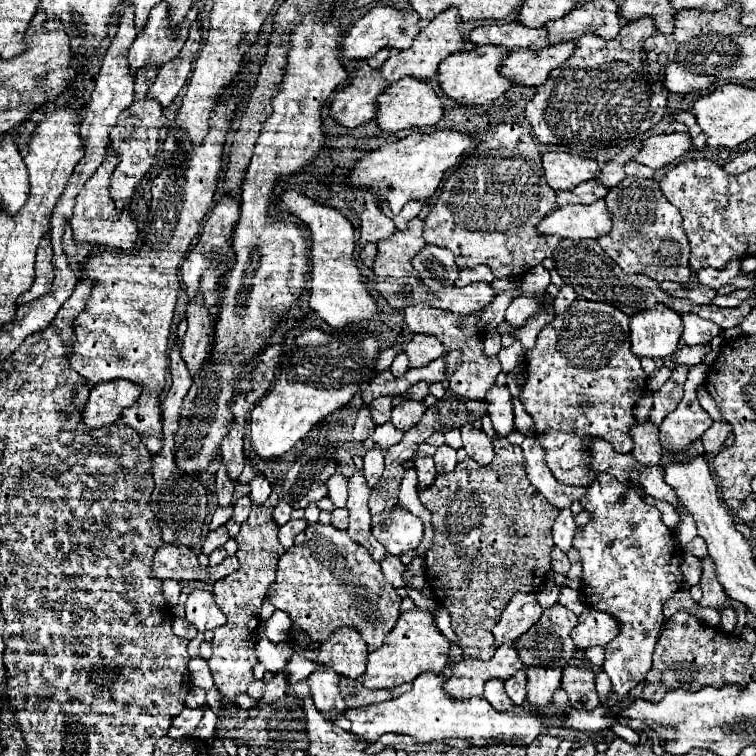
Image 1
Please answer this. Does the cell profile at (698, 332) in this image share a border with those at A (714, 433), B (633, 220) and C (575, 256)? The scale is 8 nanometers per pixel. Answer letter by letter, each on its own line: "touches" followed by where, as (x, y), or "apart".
A: apart
B: apart
C: touches (705, 318)

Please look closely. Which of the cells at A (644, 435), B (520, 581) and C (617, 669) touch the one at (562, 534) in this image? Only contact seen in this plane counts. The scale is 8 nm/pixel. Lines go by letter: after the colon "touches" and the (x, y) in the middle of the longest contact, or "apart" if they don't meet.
A: apart
B: touches (552, 528)
C: touches (574, 536)

